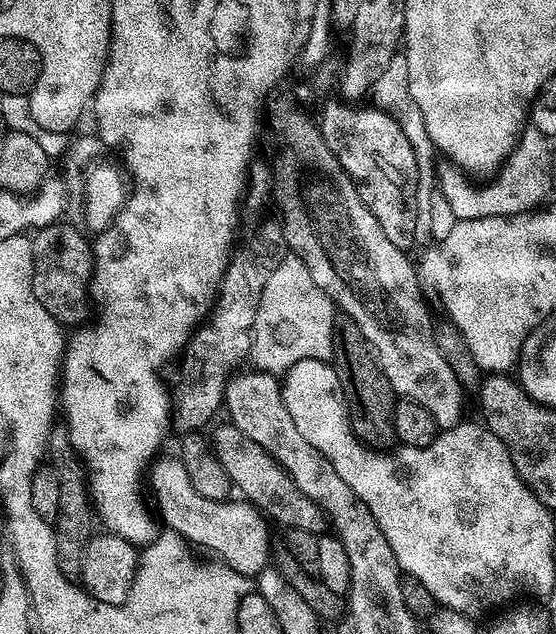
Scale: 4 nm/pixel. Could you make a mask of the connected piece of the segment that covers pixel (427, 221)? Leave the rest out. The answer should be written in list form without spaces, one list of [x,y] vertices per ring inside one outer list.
[[[399,52],[395,54],[392,64],[388,64],[388,68],[384,73],[374,81],[372,102],[373,105],[384,111],[388,116],[392,116],[392,120],[396,120],[396,124],[400,124],[400,128],[404,128],[404,136],[408,136],[408,142],[412,144],[412,148],[416,152],[418,187],[416,188],[416,240],[414,241],[414,245],[418,248],[429,248],[435,245],[436,242],[436,233],[434,234],[434,198],[436,202],[436,191],[438,190],[436,151],[432,136],[428,136],[428,127],[424,124],[424,115],[420,113],[420,108],[416,105],[416,100],[412,100],[412,96],[410,95],[410,89],[408,88],[408,64],[406,63],[405,53]]]

